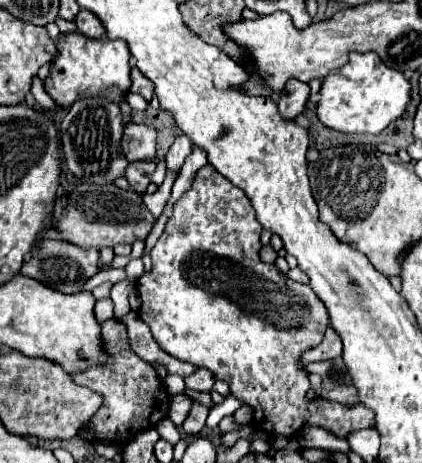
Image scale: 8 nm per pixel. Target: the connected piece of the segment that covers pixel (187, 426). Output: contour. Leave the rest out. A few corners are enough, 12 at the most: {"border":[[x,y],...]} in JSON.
{"border":[[194,403],[184,421],[186,435],[198,435],[208,407]]}

